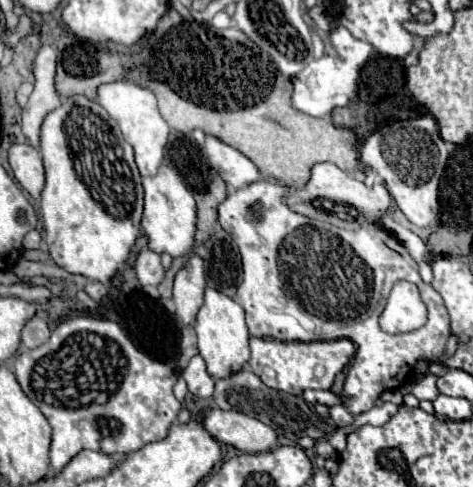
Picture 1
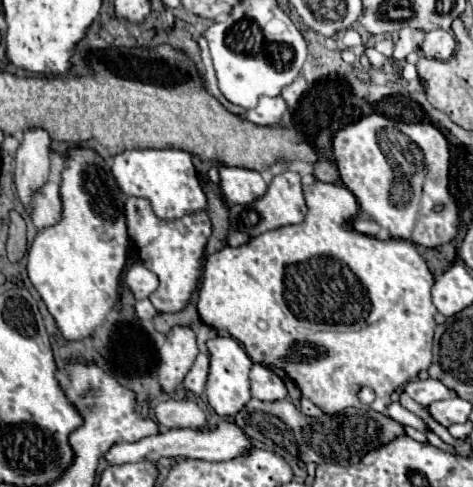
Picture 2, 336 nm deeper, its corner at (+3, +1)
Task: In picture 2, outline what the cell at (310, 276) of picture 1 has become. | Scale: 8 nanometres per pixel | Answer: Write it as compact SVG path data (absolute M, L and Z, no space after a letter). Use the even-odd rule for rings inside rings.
M316 180L314 184L306 186L304 192L306 192L306 206L308 206L308 214L306 214L304 222L294 224L294 226L284 226L284 228L278 228L278 230L272 230L272 232L266 232L262 236L252 238L244 246L238 246L238 248L226 246L226 248L222 248L216 254L206 256L204 274L202 274L202 286L200 286L200 294L198 294L198 314L200 314L200 320L206 326L210 326L214 330L228 332L234 340L238 340L242 344L242 348L246 350L246 354L250 356L252 362L284 370L298 384L298 388L302 390L302 396L308 398L310 402L314 402L326 414L342 412L348 406L368 408L368 406L362 406L358 402L358 398L356 398L358 386L372 388L374 394L376 394L376 398L372 402L372 410L386 412L386 406L390 404L390 394L396 388L404 386L408 380L416 378L420 370L428 370L428 366L432 362L432 336L434 336L434 328L436 328L436 322L434 322L436 306L432 304L430 288L434 284L434 276L430 274L424 258L418 254L418 250L416 250L416 246L412 242L396 240L396 238L376 240L376 238L370 238L366 234L360 234L360 232L352 230L350 224L352 224L352 218L356 218L356 214L358 214L358 202L356 202L354 194L350 190L346 190L342 184L324 184L324 182ZM302 344L310 344L310 346L322 350L322 356L318 354L318 356L314 356L310 360L306 360L302 356L296 356L296 348L302 346Z

